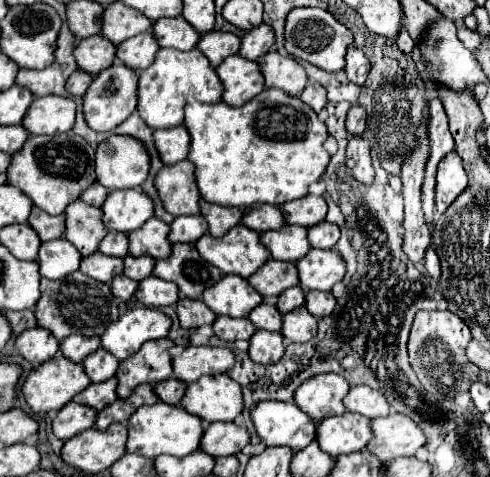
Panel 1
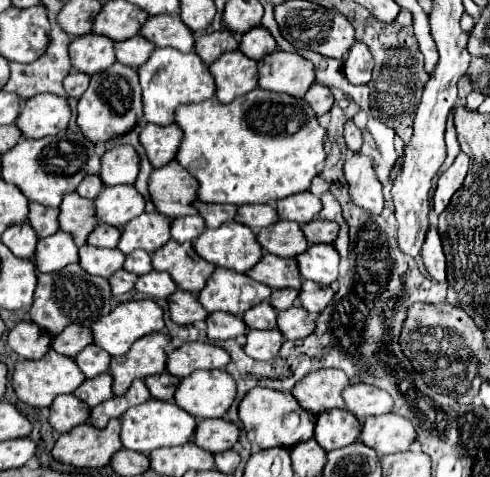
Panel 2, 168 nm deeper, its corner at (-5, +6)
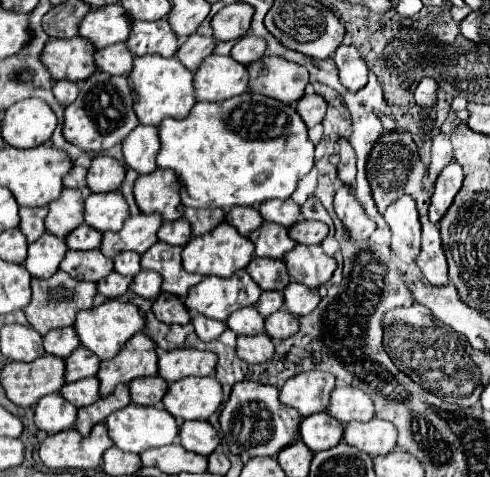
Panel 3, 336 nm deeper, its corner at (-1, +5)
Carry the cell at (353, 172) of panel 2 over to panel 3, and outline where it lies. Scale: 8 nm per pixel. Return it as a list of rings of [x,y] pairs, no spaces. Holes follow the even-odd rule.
[[[342,185],[334,197],[334,211],[342,223],[352,231],[354,239],[366,239],[374,233],[376,223],[366,215],[362,203],[356,199],[354,189]]]

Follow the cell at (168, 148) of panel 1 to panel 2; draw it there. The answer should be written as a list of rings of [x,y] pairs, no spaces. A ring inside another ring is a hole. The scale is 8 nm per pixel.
[[[146,124],[140,132],[140,144],[146,150],[146,158],[154,168],[160,168],[168,164],[180,146],[180,128],[170,124],[170,126],[156,126],[156,124]]]

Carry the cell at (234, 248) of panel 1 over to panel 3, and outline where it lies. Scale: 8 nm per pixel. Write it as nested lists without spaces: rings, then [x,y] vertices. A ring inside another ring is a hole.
[[[220,223],[216,229],[212,229],[208,235],[192,237],[184,251],[182,251],[182,265],[190,273],[200,275],[218,275],[218,277],[230,277],[232,273],[244,269],[254,255],[254,243],[248,237],[242,237],[230,223]]]

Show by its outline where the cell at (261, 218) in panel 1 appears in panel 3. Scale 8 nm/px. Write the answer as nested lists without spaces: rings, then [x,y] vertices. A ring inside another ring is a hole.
[[[232,207],[226,213],[226,221],[232,223],[240,235],[248,237],[252,231],[256,231],[260,227],[260,223],[264,223],[262,215],[254,209],[254,207]]]

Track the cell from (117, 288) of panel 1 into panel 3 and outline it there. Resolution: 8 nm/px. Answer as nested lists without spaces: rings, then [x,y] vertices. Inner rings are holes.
[[[112,271],[108,277],[98,281],[98,293],[104,295],[106,299],[116,299],[128,291],[130,283],[132,283],[132,277],[124,277],[124,275],[118,275],[116,271]]]

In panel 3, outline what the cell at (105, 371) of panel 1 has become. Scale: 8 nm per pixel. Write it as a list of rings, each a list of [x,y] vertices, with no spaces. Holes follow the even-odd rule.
[[[78,347],[68,359],[66,359],[66,381],[80,381],[86,377],[94,377],[100,369],[100,359],[88,351],[86,347]]]

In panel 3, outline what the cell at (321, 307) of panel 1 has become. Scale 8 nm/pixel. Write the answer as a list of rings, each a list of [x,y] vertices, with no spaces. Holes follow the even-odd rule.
[[[296,281],[284,289],[284,305],[296,317],[312,313],[318,303],[320,303],[318,289],[310,289],[310,287],[296,283]]]

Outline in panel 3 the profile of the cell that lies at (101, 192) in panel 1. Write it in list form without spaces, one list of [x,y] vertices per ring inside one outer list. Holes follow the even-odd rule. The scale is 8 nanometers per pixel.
[[[76,165],[72,169],[72,175],[68,175],[68,179],[64,179],[64,187],[72,187],[72,189],[80,189],[80,191],[86,191],[86,169]]]

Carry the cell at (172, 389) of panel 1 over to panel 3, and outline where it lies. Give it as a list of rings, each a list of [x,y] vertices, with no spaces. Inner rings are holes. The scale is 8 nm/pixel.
[[[140,377],[134,379],[130,385],[130,395],[132,395],[132,403],[138,405],[158,405],[162,401],[162,397],[166,395],[168,383],[164,381],[164,393],[162,393],[162,377]]]

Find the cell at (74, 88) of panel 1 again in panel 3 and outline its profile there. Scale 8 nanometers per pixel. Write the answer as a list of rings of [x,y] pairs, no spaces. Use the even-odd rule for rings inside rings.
[[[62,79],[62,81],[54,83],[54,95],[66,107],[66,105],[70,105],[78,97],[78,87],[76,87],[76,83]]]

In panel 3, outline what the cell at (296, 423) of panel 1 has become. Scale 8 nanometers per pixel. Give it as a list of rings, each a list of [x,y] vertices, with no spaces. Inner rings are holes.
[[[240,381],[232,387],[230,399],[222,409],[220,425],[224,439],[232,453],[248,457],[274,457],[284,447],[300,439],[300,413],[292,407],[286,407],[278,399],[278,389],[272,385],[262,385],[256,381]]]

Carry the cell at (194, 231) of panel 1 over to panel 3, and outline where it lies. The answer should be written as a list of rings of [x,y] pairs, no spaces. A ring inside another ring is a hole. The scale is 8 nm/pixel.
[[[184,217],[176,219],[176,221],[166,221],[158,231],[158,239],[164,243],[170,243],[170,245],[184,247],[190,241],[190,237],[192,237],[192,227]]]

